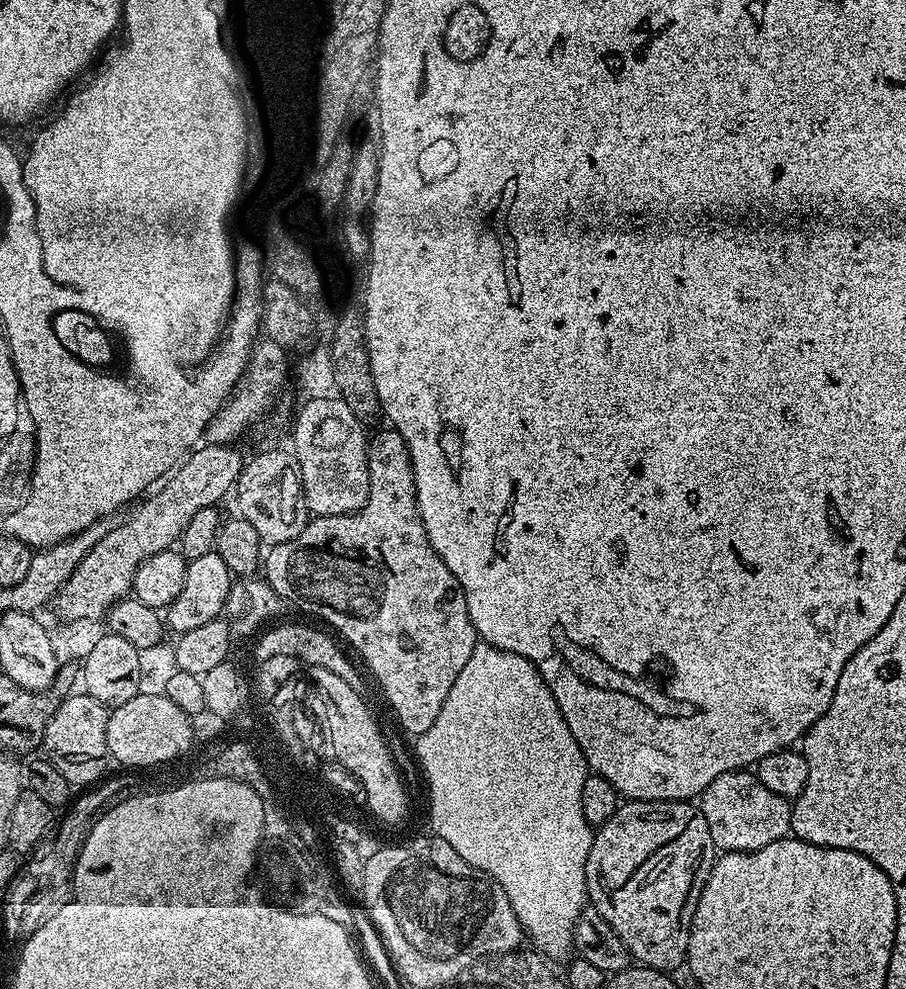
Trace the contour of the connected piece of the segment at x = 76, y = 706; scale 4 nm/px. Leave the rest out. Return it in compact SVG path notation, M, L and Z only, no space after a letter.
M79 695L68 696L57 703L56 713L52 715L44 731L42 752L57 768L58 773L62 774L62 778L66 778L69 786L92 786L109 771L107 768L110 757L106 742L109 709L90 695Z

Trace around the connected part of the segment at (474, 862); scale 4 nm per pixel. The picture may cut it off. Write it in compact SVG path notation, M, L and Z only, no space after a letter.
M477 643L474 654L462 666L462 674L454 678L454 686L450 686L450 694L446 694L446 702L442 702L442 710L438 710L438 718L434 718L434 726L421 734L416 743L416 756L424 767L424 776L428 779L428 796L432 799L431 831L442 837L467 864L474 866L479 872L498 882L502 890L506 890L506 898L510 898L510 906L514 906L514 914L518 922L522 922L525 937L531 947L545 957L564 956L573 951L572 935L580 917L580 911L588 900L586 886L586 862L588 861L588 845L590 843L590 826L586 816L582 814L582 786L590 775L590 769L578 742L574 742L574 734L570 734L570 726L566 726L566 718L562 718L562 710L558 710L558 702L554 702L554 694L550 694L550 686L538 674L538 670L526 658L489 644Z

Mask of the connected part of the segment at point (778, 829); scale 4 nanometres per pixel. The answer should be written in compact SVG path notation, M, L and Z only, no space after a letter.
M748 770L718 774L698 797L698 807L702 818L706 818L706 826L710 826L710 838L721 853L762 850L770 842L785 839L792 830L792 804L774 794L774 790L766 790Z

